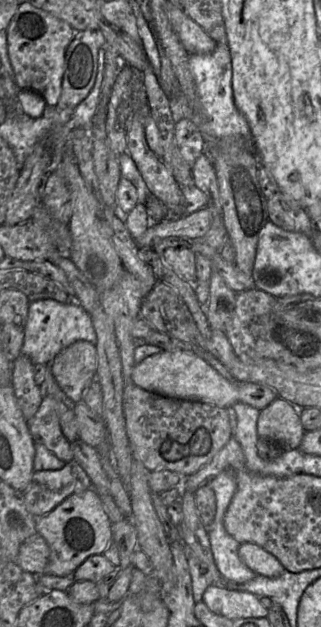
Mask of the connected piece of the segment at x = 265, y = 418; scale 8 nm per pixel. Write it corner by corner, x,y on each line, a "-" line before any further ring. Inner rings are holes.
278,396
259,413
259,437
275,444
282,451
298,448
305,433
299,414
287,400

